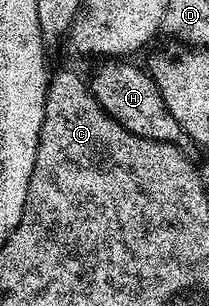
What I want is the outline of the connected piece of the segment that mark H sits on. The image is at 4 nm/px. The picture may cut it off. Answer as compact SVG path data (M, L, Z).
M106 58L102 65L88 76L88 87L91 94L100 102L100 106L113 120L120 122L124 130L149 140L168 141L179 147L185 147L189 140L186 132L176 118L168 113L164 98L160 98L160 90L150 77L145 67L137 68L134 62L119 62L114 58Z

